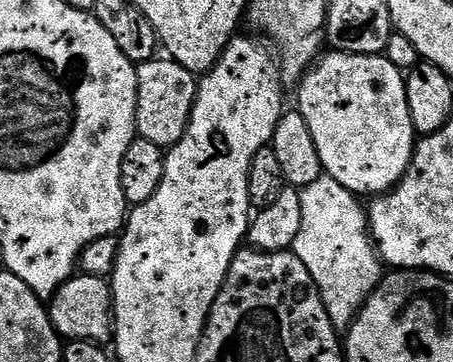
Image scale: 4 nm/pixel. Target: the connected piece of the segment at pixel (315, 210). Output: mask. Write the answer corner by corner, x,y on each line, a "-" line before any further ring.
325,173
317,181
313,181
313,185
302,188
299,196
301,197
301,233
297,233
297,241
295,242
293,250
295,256
305,264
305,269
309,269
309,273
313,277
313,281
321,293
321,301
325,305
325,313
329,313
329,321
333,321
336,331
343,333
350,328
352,323
354,323
359,310
367,304
367,298
379,288
379,283
385,274
385,264
383,260
379,258
379,252
375,250
375,245
371,241
371,233
367,225
367,212
364,204
359,204
362,203
360,196
354,195
352,191
345,189
345,185
333,181
333,177
329,177

